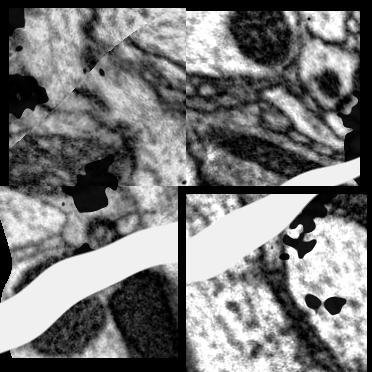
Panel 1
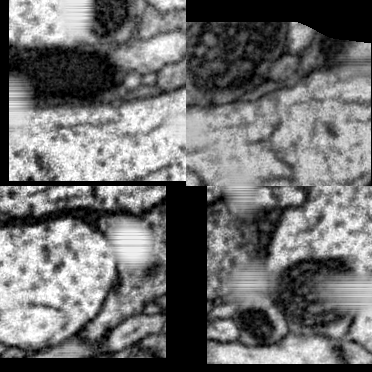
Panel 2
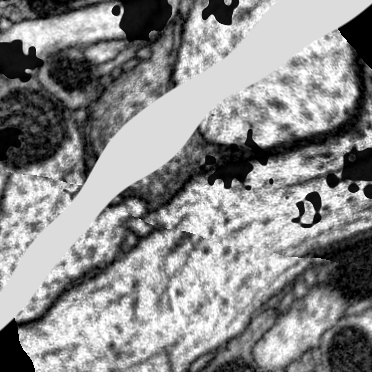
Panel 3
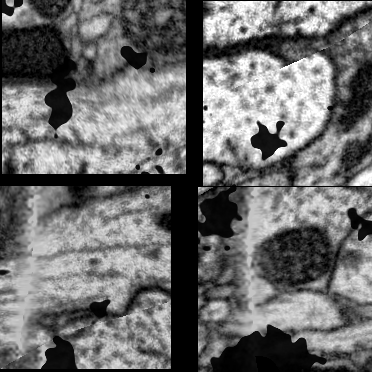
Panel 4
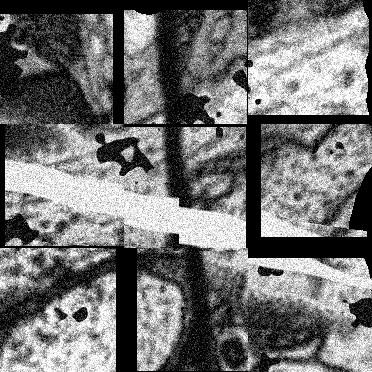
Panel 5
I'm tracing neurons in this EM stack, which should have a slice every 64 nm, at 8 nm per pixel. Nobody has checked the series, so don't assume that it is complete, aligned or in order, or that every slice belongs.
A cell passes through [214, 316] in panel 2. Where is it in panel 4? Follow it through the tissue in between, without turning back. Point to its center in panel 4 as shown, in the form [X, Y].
[222, 292]

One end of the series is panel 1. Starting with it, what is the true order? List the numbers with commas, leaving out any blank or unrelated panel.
1, 5, 4, 2, 3

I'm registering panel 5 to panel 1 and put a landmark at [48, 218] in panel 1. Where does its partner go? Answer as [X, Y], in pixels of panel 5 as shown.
[140, 40]

